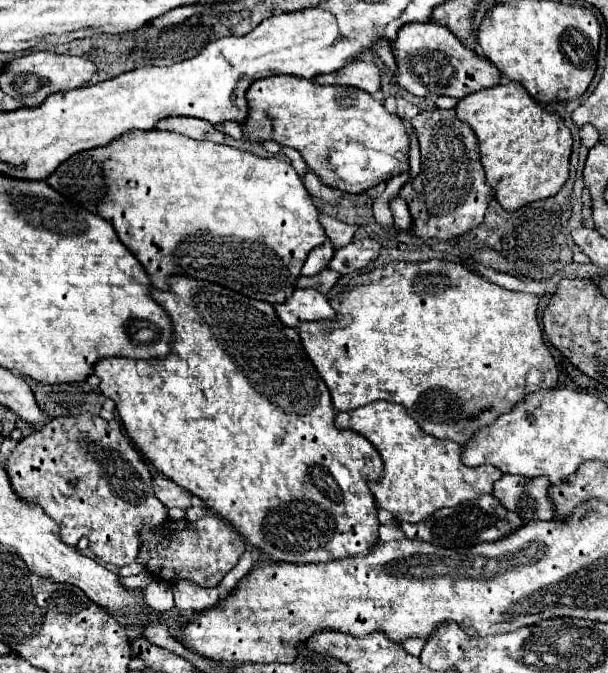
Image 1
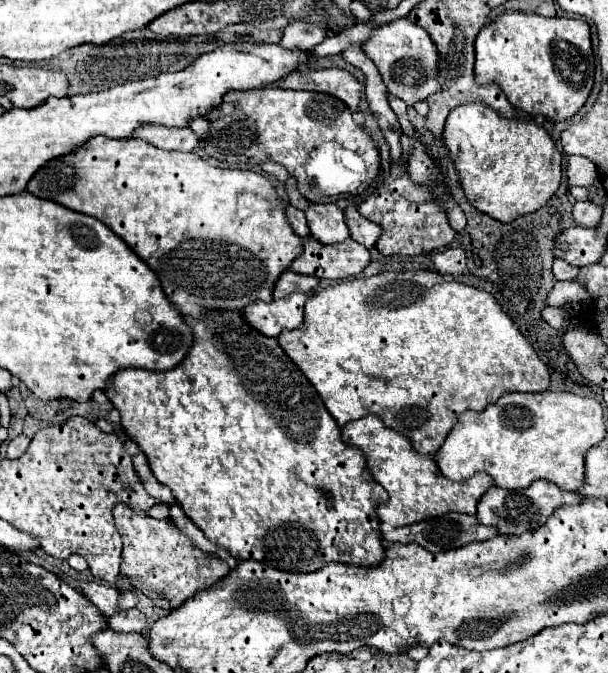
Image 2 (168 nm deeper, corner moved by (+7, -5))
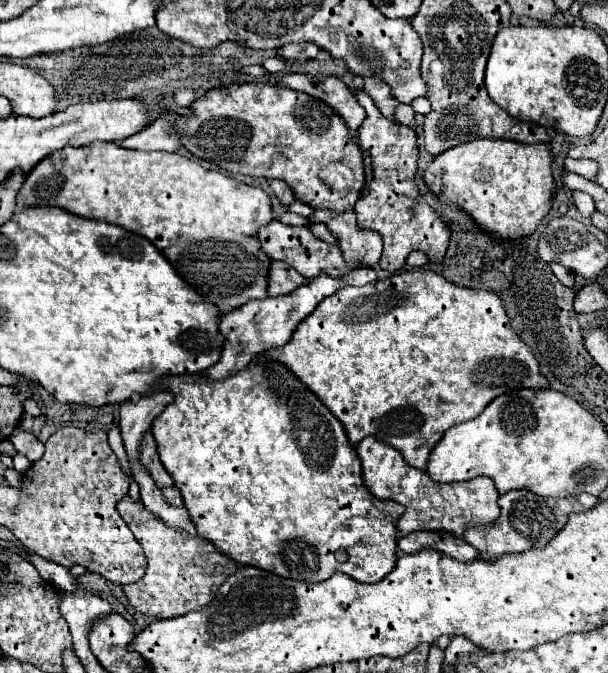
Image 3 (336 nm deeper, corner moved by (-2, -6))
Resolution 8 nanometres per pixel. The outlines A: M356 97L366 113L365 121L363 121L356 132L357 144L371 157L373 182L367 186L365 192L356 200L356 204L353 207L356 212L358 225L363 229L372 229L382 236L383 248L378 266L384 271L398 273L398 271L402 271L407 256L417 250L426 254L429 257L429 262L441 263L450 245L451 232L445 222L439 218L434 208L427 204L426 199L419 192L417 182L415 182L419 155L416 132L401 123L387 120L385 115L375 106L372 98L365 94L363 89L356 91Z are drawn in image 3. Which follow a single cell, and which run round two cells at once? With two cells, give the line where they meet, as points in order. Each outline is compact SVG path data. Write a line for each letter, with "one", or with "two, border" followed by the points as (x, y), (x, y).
A: one

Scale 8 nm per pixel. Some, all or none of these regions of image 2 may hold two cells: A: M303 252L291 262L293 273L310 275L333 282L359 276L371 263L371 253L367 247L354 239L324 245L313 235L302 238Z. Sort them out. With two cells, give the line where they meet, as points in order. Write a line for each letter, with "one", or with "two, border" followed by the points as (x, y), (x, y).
A: one

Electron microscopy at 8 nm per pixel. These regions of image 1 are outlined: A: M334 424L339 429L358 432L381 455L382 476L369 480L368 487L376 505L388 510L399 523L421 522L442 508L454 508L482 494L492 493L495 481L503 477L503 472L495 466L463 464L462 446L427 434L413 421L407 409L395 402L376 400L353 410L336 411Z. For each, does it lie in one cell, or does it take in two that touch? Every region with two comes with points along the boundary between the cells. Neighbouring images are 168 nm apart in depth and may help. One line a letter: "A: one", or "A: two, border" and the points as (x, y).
A: one

